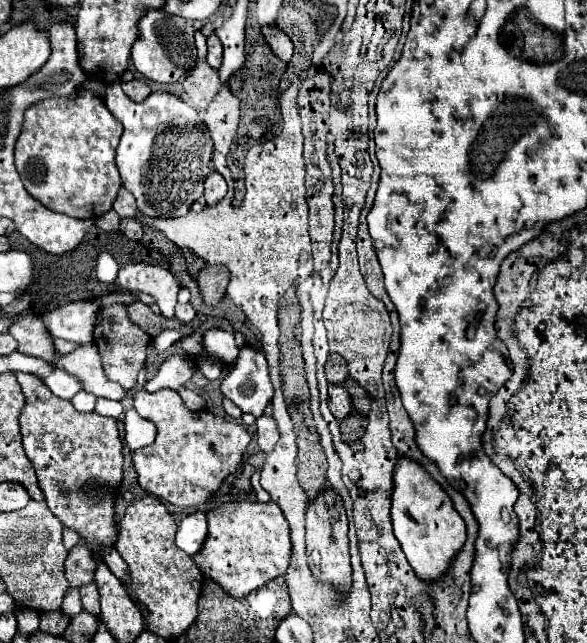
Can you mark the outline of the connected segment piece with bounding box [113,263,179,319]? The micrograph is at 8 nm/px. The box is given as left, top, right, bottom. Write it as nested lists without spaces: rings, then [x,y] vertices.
[[[145,263],[125,265],[119,269],[113,285],[117,289],[129,289],[129,291],[153,295],[157,299],[157,305],[163,317],[171,319],[175,313],[173,309],[177,305],[179,283],[165,267],[145,265]]]

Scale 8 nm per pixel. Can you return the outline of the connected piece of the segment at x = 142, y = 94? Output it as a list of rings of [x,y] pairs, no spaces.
[[[133,79],[133,81],[129,81],[129,83],[121,83],[121,87],[123,87],[123,91],[133,99],[133,101],[143,101],[149,93],[151,93],[151,87],[143,81],[143,79]]]

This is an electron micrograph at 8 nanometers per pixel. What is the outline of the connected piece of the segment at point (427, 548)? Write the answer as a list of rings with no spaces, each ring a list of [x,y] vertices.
[[[399,459],[395,471],[391,519],[395,537],[409,565],[413,567],[415,575],[427,583],[435,583],[447,573],[451,561],[463,549],[467,539],[465,523],[453,509],[453,503],[447,493],[441,491],[441,487],[427,475],[427,471],[421,471],[417,463],[405,463],[405,459]]]

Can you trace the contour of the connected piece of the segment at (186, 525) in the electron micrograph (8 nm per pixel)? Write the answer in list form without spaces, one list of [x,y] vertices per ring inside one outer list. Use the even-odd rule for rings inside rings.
[[[195,511],[181,519],[177,531],[177,547],[183,549],[187,555],[197,555],[203,549],[207,539],[207,517],[203,511]]]

